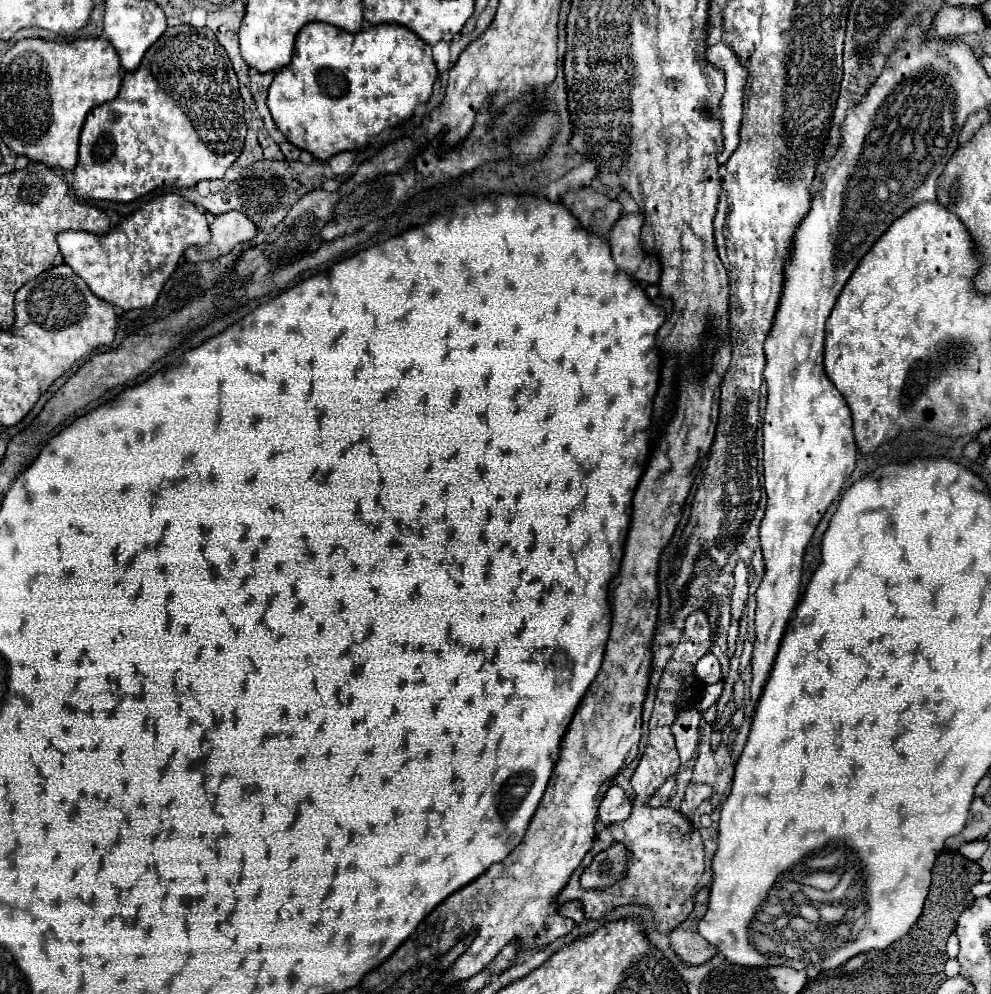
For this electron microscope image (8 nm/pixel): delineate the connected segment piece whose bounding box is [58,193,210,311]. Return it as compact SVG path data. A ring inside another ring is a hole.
M166 193L127 216L110 233L96 237L82 231L58 233L64 261L80 275L94 295L122 309L150 309L180 257L192 245L208 245L210 229L204 213L180 195Z

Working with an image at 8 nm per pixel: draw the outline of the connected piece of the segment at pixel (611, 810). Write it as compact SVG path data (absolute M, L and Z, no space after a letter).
M612 785L600 803L598 819L602 823L618 823L624 821L630 815L630 811L632 811L630 795L622 787Z

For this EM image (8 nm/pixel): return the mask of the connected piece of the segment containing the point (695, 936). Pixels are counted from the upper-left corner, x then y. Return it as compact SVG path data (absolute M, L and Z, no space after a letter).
M684 921L670 933L670 945L688 965L706 963L718 953L714 945L710 945L708 941L704 941L704 937L700 937L696 925L690 925L690 921Z

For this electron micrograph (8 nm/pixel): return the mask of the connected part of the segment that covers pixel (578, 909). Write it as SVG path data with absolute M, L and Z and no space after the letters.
M568 901L560 907L560 915L564 917L572 917L572 921L582 923L584 921L584 911L582 911L582 903L580 901Z

